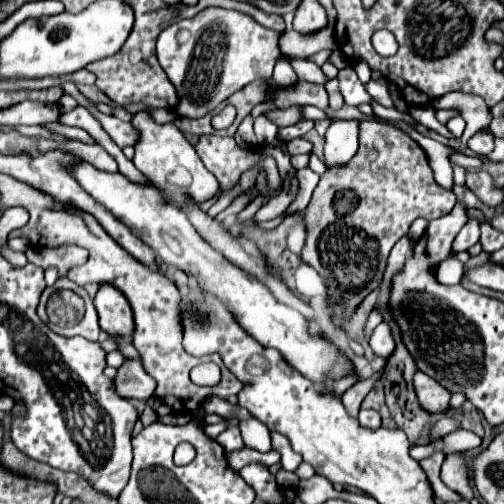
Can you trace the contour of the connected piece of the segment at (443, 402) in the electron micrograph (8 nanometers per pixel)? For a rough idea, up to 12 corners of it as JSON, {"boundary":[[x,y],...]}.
{"boundary":[[416,371],[412,377],[424,411],[442,413],[450,391]]}

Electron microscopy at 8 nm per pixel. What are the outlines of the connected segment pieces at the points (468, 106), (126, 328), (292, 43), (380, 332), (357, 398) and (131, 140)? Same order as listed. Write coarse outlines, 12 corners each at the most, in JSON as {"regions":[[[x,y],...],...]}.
{"regions":[[[448,93],[436,109],[458,109],[466,121],[464,145],[492,121],[490,107],[474,95]],[[100,287],[94,307],[110,337],[130,337],[134,317],[114,287]],[[334,29],[320,35],[280,37],[280,49],[288,57],[308,59],[320,49],[336,49]],[[390,327],[374,329],[370,347],[384,359],[394,351]],[[384,369],[358,381],[342,395],[346,411],[358,415],[362,399],[382,377]],[[88,101],[84,107],[120,149],[138,141],[132,123],[104,115]]]}

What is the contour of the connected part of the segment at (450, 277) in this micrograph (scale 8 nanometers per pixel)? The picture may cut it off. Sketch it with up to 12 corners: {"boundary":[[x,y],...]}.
{"boundary":[[458,259],[442,261],[436,267],[436,281],[456,285],[462,277]]}

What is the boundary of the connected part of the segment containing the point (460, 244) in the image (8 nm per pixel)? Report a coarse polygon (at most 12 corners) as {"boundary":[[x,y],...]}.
{"boundary":[[478,219],[456,235],[452,253],[470,249],[480,239]]}

